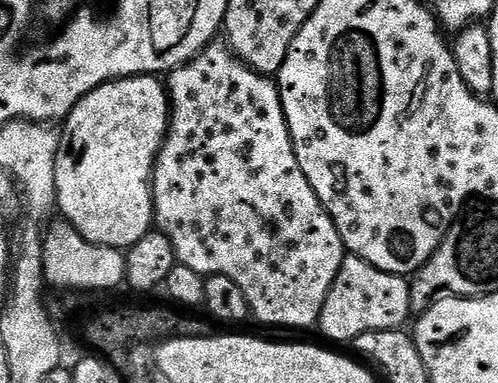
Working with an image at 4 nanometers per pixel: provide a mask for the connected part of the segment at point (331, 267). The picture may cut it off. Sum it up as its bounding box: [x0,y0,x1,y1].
[152,42,346,328]

